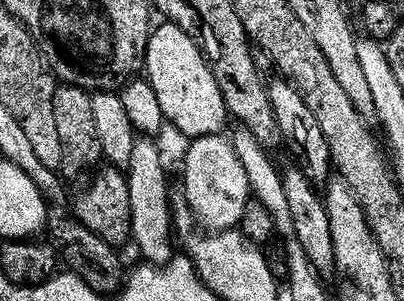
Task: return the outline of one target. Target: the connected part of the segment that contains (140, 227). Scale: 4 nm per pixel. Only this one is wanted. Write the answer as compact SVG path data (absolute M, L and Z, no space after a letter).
M139 137L135 140L132 161L126 168L129 194L132 198L133 243L139 246L146 262L151 265L167 265L171 259L171 235L173 236L173 198L167 188L167 171L163 168L163 155L156 140Z

